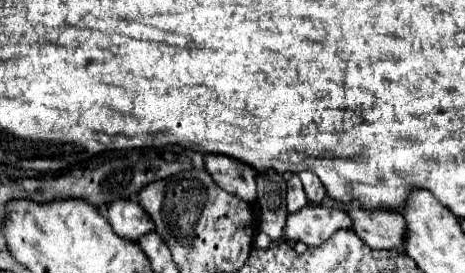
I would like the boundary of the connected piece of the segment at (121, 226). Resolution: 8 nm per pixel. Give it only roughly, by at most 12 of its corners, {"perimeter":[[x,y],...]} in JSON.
{"perimeter":[[129,199],[107,207],[113,231],[129,241],[155,231],[145,209]]}

